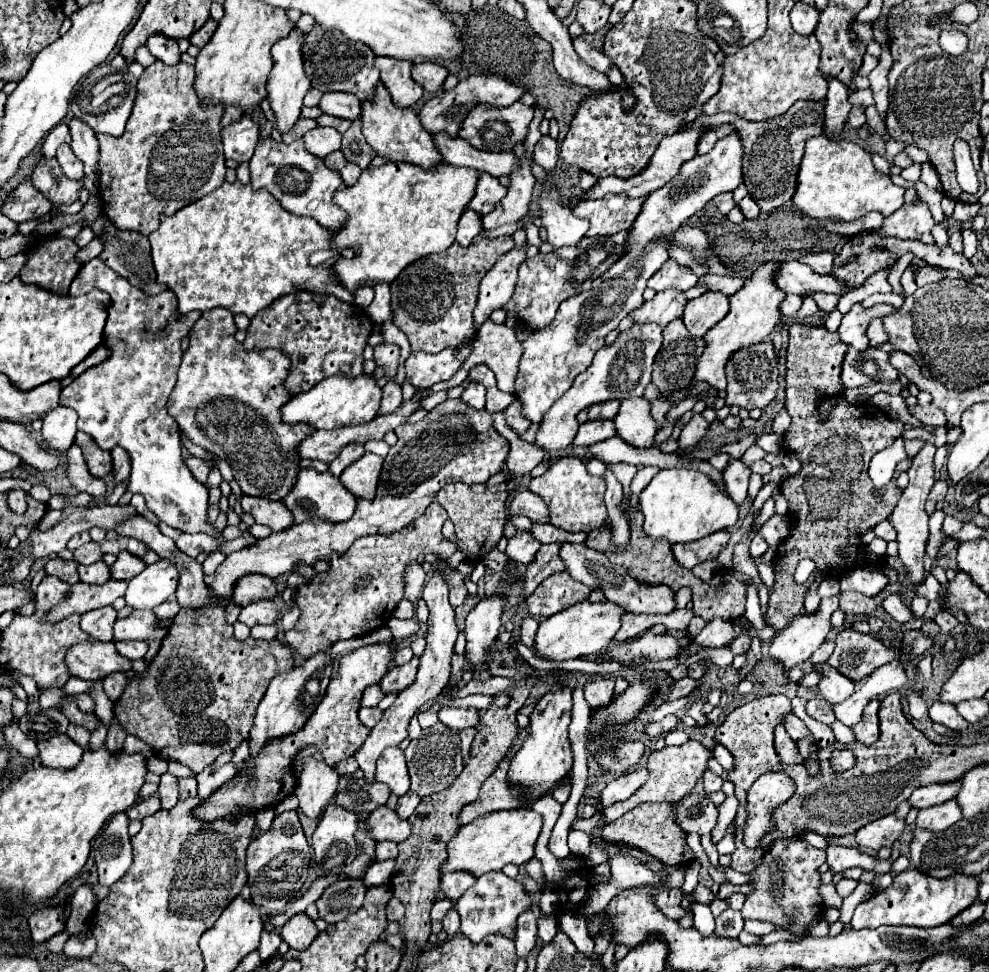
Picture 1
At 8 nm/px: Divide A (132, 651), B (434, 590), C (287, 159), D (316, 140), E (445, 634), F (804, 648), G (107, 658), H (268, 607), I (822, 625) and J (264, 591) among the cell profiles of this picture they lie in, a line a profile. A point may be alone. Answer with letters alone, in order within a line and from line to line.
A
B E
C
D
F I
G
H
J

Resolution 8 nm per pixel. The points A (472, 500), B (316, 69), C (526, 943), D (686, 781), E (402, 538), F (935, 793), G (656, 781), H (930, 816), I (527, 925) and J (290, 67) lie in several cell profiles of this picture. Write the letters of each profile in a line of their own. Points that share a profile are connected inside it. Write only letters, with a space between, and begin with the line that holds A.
A
B
C I
D G
E
F
H
J

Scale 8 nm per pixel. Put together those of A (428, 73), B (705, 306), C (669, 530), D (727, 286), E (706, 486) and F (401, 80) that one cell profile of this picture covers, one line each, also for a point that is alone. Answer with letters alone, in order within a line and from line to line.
A
B
C E
D
F

